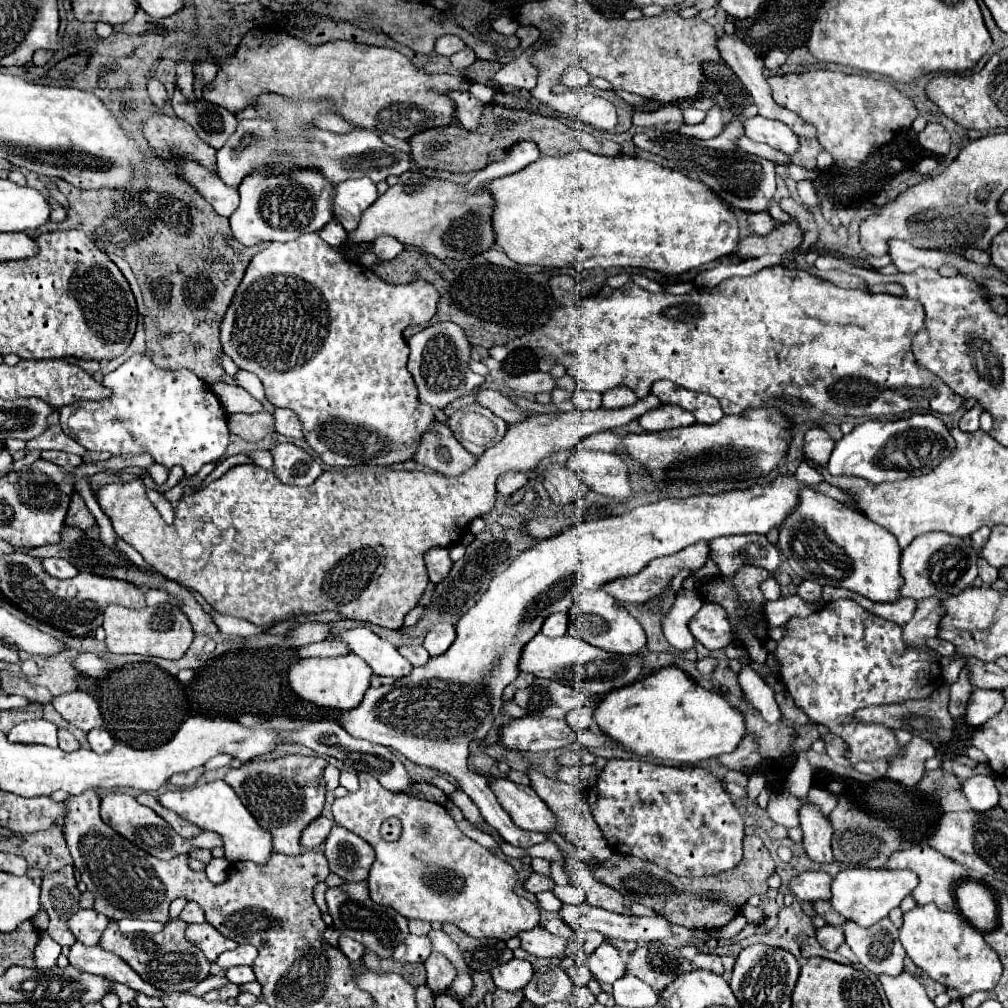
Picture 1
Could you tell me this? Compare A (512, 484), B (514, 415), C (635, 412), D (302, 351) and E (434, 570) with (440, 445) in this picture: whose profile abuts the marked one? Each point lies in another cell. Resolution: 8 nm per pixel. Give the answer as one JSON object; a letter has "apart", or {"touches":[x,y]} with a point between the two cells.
{"A":"apart","B":"apart","C":{"touches":[456,475]},"D":{"touches":[425,432]},"E":"apart"}

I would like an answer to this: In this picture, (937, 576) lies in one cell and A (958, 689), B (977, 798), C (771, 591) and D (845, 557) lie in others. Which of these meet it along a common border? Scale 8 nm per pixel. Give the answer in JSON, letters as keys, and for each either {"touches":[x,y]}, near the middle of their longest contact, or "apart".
{"A":"apart","B":"apart","C":"apart","D":{"touches":[900,573]}}

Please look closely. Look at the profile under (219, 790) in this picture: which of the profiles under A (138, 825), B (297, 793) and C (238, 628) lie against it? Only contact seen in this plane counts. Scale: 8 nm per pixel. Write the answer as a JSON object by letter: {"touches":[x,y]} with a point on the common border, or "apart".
{"A":{"touches":[215,833]},"B":{"touches":[250,812]},"C":"apart"}

